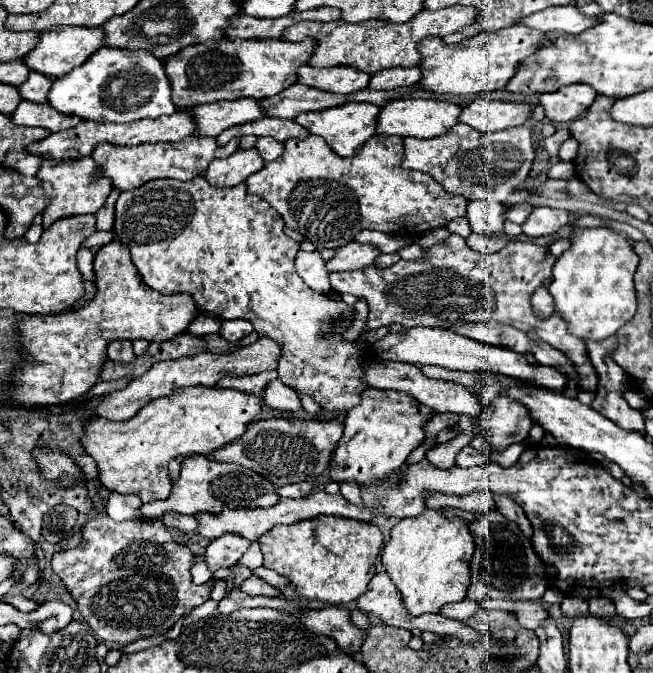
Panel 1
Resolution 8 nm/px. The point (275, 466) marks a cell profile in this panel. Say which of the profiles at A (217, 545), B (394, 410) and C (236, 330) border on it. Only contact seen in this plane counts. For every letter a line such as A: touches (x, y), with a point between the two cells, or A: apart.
A: apart
B: touches (339, 440)
C: apart

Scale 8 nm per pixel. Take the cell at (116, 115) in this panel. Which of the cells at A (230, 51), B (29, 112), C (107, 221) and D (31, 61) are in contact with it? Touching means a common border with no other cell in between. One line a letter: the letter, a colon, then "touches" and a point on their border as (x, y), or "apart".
A: touches (169, 84)
B: touches (63, 113)
C: apart
D: touches (79, 65)

